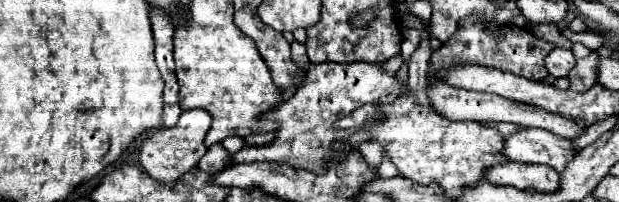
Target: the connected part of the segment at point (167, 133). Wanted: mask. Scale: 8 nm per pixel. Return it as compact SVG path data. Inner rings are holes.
M185 110L179 116L177 126L173 128L161 128L153 130L139 146L139 162L147 174L151 174L155 180L165 182L167 186L173 186L173 182L195 168L199 160L205 156L207 146L203 144L205 134L211 126L211 116L205 110Z

